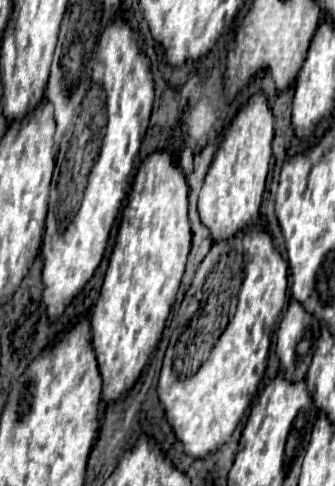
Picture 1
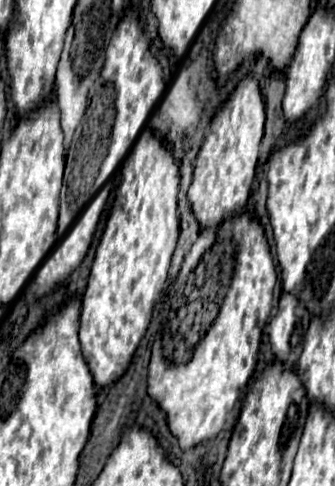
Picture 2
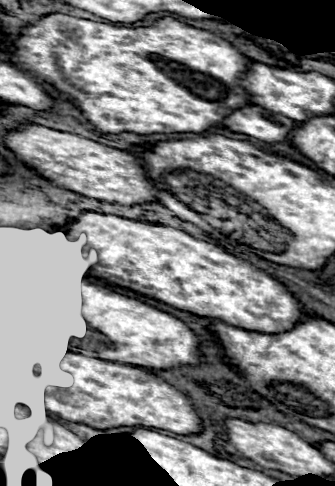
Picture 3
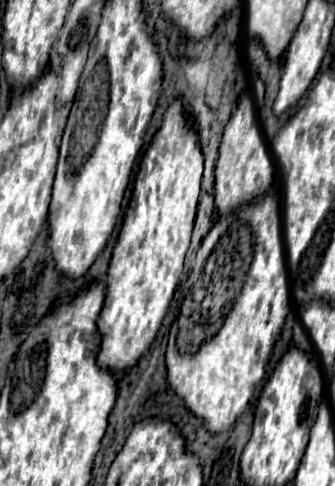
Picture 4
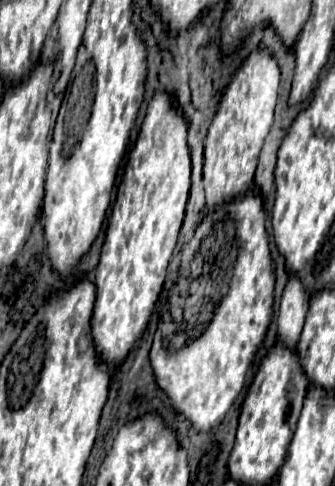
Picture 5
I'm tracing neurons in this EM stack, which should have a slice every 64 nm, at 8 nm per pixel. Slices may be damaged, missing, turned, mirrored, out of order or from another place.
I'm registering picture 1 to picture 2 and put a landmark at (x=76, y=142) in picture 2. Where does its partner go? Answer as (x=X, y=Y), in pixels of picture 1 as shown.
(x=66, y=136)

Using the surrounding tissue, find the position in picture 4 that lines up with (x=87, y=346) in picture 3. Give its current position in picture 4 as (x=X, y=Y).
(x=67, y=170)

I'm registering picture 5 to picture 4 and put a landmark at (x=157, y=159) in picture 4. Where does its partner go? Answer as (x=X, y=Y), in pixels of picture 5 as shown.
(x=145, y=162)

